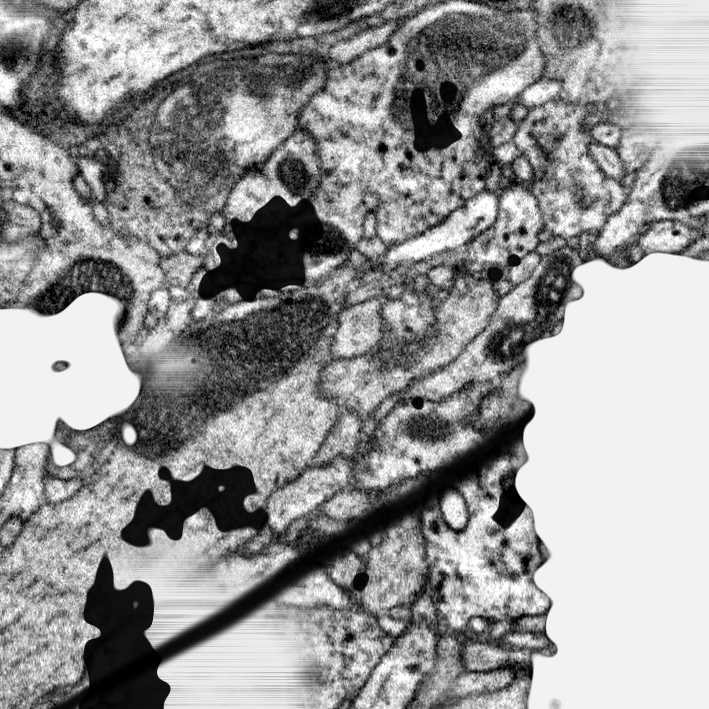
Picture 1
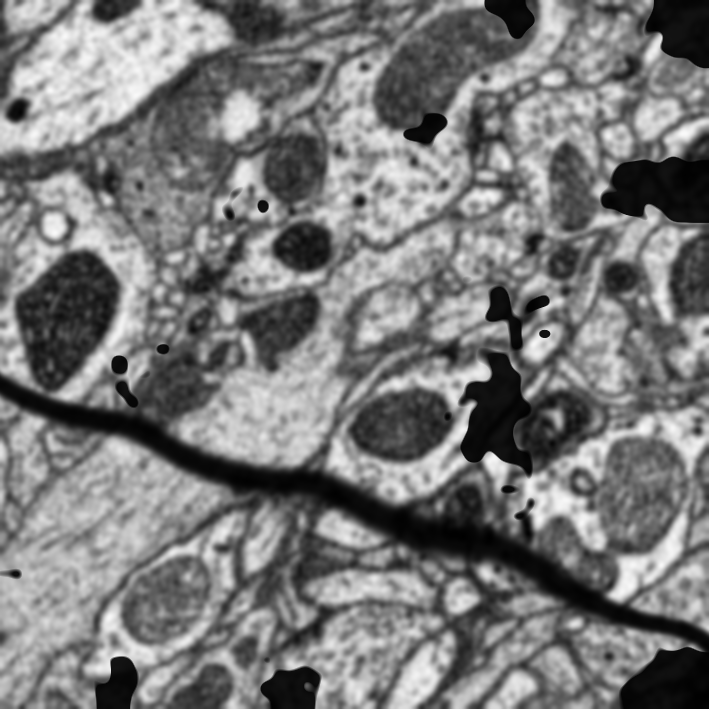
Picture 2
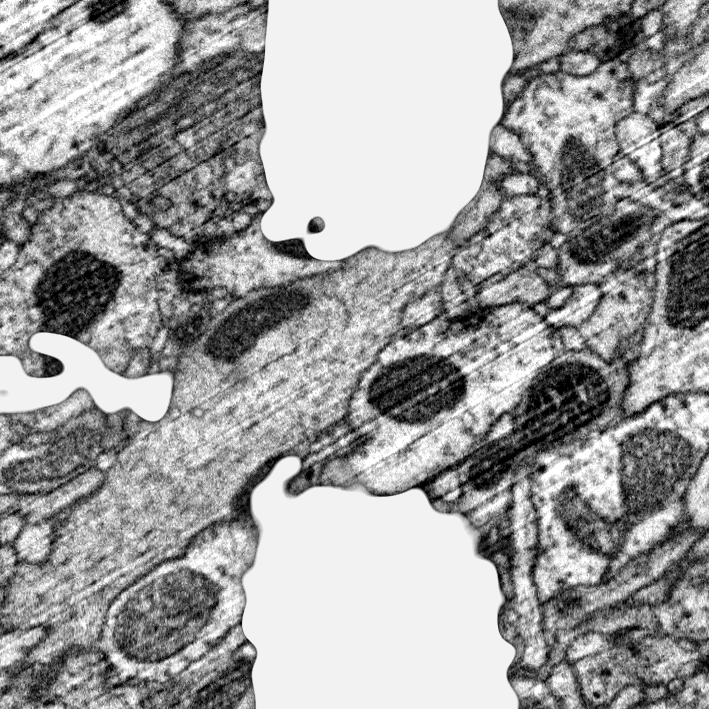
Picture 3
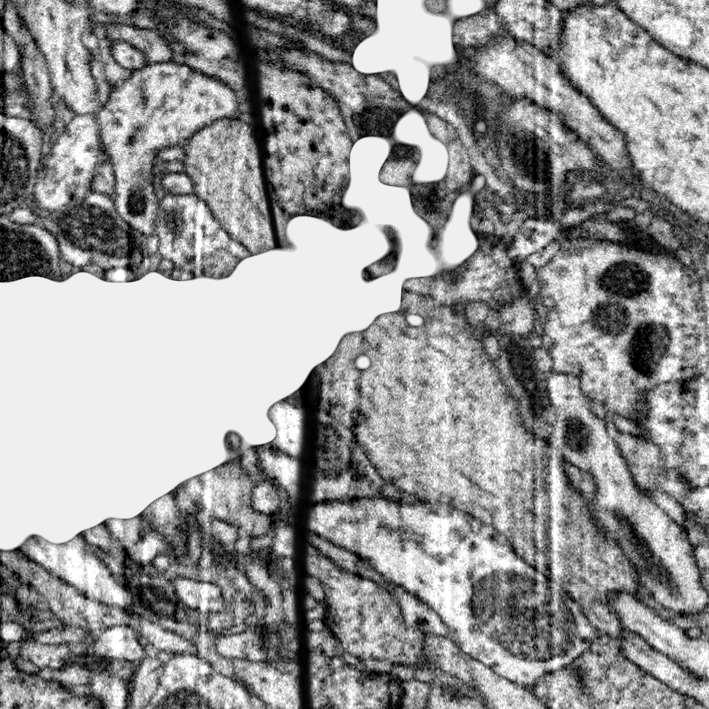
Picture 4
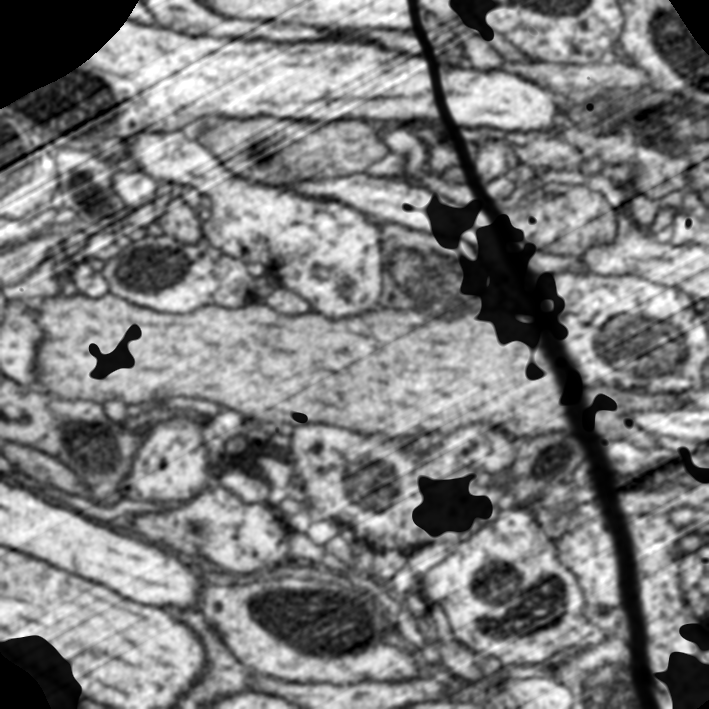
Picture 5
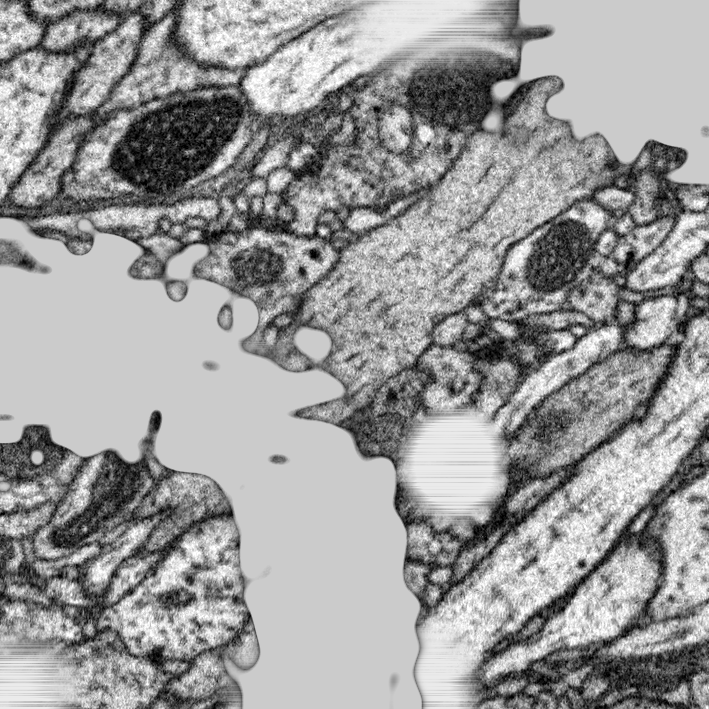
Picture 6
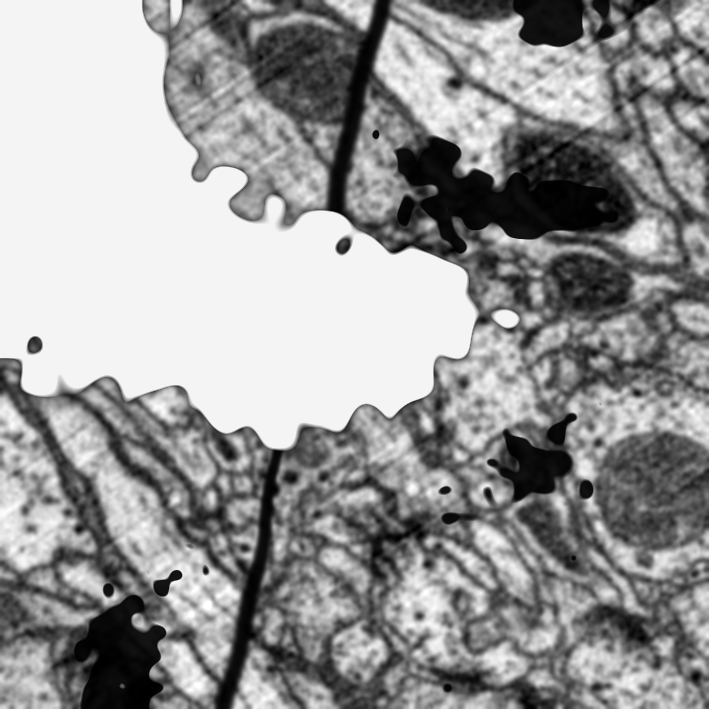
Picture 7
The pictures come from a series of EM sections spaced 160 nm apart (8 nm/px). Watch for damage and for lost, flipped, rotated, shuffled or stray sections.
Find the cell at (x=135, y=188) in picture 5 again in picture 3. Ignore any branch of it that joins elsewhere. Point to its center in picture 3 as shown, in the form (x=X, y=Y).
(x=586, y=297)

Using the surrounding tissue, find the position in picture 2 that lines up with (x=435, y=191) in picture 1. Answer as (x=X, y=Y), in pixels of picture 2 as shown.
(x=421, y=185)

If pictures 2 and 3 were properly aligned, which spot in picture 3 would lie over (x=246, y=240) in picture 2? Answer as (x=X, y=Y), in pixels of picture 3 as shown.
(x=251, y=226)

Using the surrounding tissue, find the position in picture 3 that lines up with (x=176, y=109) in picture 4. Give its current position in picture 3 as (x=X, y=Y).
(x=553, y=111)

